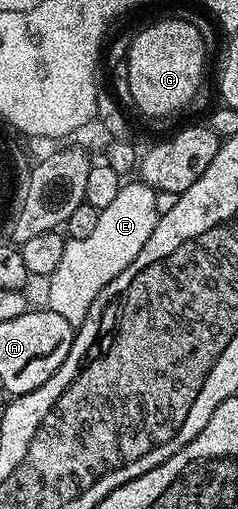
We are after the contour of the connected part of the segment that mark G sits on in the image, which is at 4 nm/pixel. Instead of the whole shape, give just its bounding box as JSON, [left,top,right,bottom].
[124,17,208,117]

